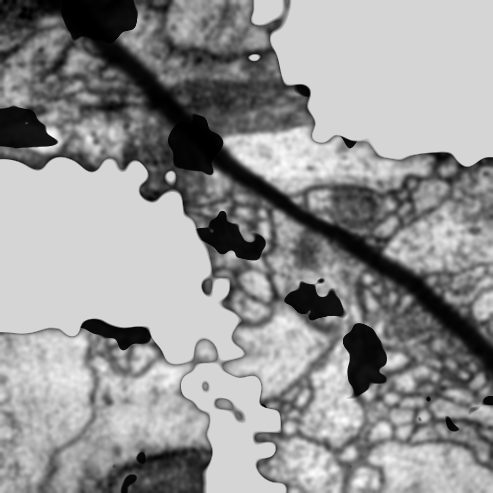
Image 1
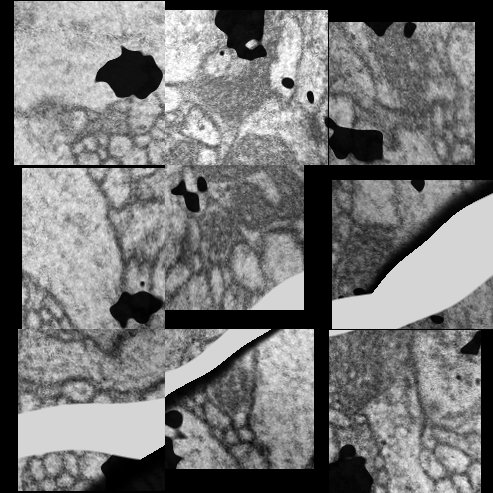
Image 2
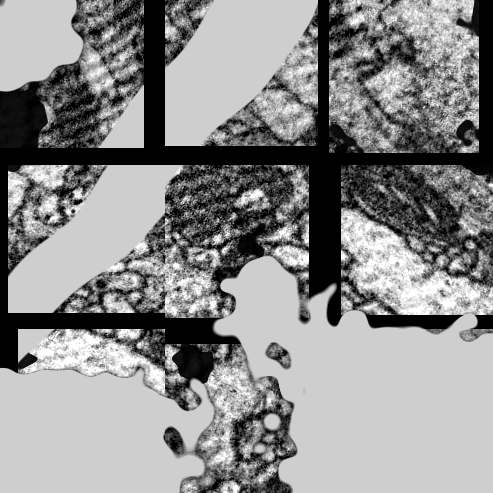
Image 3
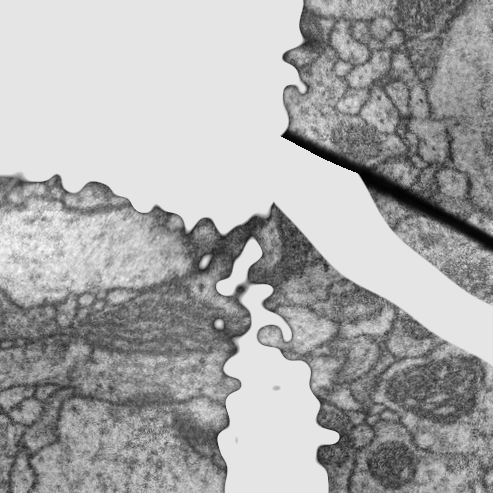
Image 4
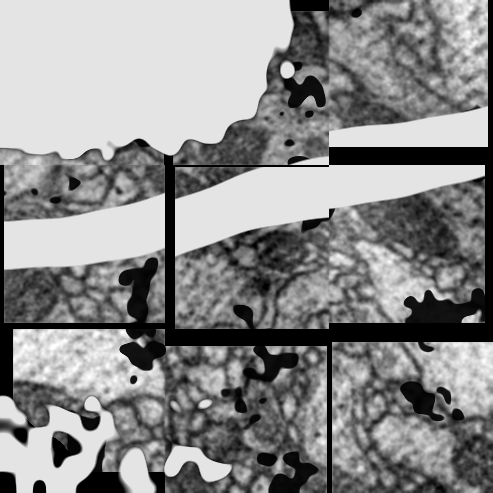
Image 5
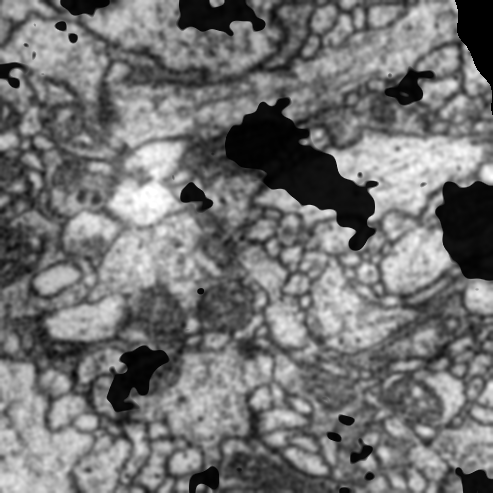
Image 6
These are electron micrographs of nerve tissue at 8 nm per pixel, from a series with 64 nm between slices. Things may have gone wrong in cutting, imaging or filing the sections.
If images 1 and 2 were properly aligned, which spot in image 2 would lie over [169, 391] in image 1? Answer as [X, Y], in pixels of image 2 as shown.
[65, 200]

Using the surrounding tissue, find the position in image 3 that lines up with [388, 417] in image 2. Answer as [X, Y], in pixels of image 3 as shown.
[481, 219]

